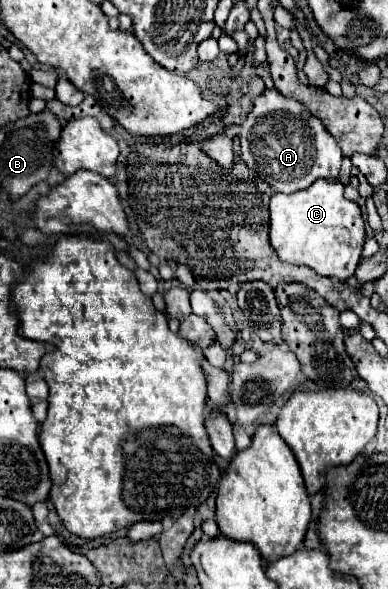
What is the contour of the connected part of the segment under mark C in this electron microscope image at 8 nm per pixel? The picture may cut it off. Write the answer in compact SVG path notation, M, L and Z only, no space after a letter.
M326 178L316 180L316 184L296 194L276 192L270 198L270 242L282 262L304 264L320 276L346 282L354 276L362 258L364 222L360 206L344 196L344 184Z

